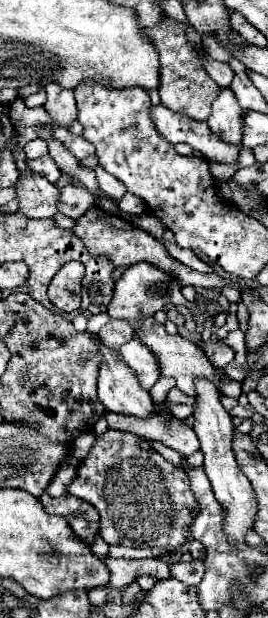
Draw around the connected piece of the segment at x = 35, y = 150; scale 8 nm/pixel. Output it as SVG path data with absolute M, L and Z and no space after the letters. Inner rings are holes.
M33 139L29 141L25 147L23 147L27 159L39 159L43 155L47 155L47 149L45 149L45 143L41 139Z

